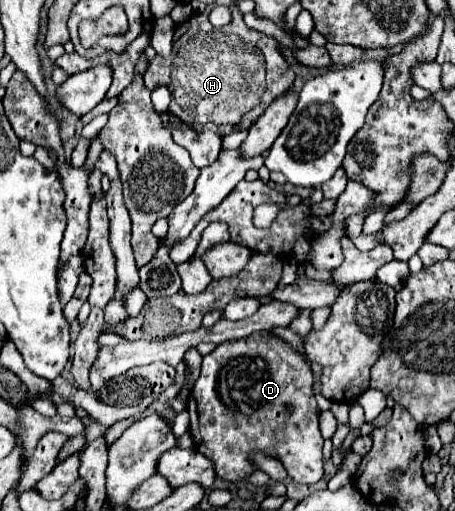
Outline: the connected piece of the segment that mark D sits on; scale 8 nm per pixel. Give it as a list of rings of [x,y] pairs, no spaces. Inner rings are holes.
[[[270,332],[224,342],[208,354],[204,358],[204,372],[200,372],[188,396],[186,410],[190,412],[190,434],[196,450],[214,464],[214,472],[224,480],[242,482],[252,474],[254,466],[248,456],[256,450],[280,460],[296,484],[314,484],[324,474],[324,438],[318,428],[320,412],[312,392],[310,364],[290,344]],[[200,404],[240,404],[240,412],[234,412],[230,406],[224,422],[224,412],[214,412],[214,408],[208,412]]]

